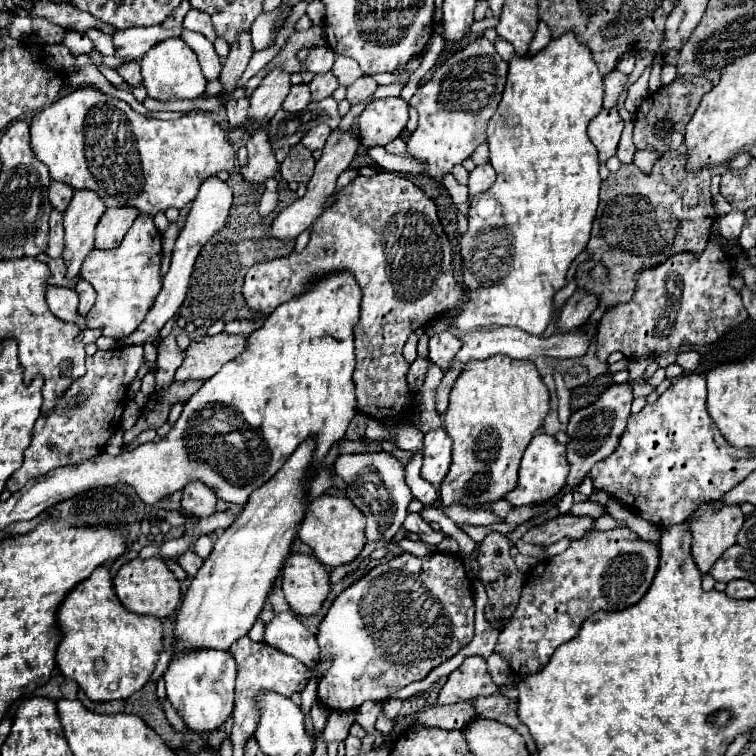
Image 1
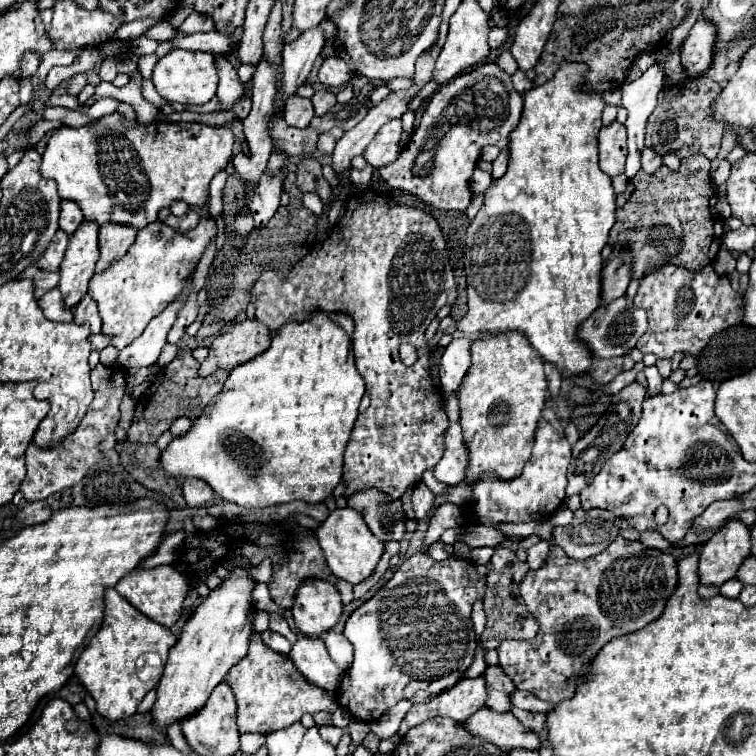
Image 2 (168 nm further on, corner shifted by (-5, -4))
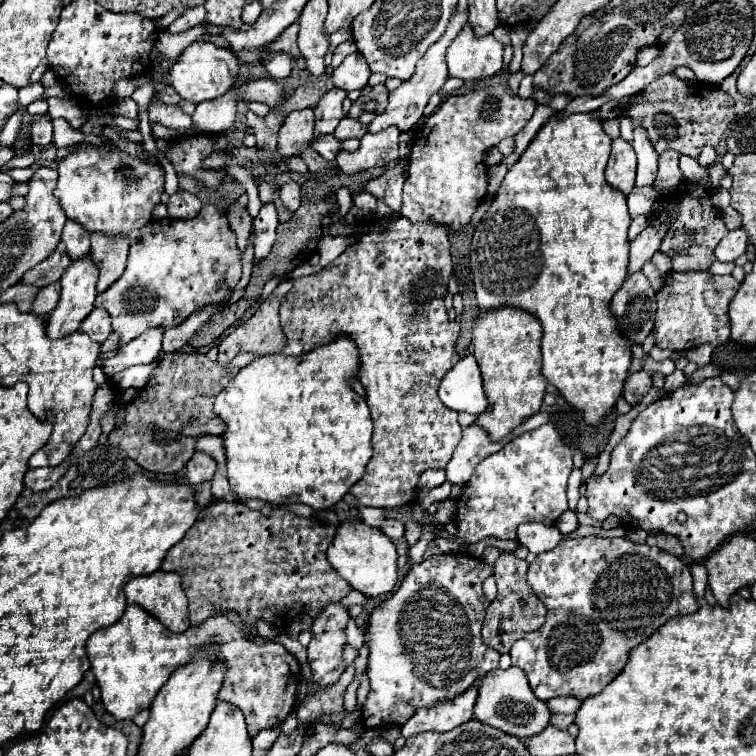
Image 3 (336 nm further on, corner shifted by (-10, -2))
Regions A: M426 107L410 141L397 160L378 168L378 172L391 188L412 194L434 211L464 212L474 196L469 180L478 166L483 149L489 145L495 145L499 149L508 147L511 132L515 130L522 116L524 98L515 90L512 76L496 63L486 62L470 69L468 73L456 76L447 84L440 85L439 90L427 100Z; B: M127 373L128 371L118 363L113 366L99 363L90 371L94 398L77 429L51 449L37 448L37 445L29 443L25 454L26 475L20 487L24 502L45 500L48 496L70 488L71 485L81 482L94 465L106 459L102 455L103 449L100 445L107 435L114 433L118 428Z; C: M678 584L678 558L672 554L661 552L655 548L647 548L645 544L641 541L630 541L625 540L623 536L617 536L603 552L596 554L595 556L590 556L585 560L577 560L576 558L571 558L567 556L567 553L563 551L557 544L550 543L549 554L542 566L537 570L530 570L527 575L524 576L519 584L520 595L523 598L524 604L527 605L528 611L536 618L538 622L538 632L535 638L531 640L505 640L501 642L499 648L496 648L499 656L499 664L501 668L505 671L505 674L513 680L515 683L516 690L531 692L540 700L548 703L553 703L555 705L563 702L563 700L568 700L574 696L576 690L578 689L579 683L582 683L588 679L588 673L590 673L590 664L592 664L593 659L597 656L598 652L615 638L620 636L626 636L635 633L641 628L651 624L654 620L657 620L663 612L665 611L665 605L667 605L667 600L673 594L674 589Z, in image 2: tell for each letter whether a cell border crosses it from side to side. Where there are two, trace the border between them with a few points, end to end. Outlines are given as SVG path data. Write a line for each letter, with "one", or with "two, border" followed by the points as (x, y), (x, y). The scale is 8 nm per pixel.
A: one
B: one
C: one

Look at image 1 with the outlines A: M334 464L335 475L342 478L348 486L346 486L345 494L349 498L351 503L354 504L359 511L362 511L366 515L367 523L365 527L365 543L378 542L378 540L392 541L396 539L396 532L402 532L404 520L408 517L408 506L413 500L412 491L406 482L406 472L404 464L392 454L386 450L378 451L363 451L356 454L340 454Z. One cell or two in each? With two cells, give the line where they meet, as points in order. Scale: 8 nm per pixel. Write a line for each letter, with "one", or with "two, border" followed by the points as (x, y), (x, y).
A: one

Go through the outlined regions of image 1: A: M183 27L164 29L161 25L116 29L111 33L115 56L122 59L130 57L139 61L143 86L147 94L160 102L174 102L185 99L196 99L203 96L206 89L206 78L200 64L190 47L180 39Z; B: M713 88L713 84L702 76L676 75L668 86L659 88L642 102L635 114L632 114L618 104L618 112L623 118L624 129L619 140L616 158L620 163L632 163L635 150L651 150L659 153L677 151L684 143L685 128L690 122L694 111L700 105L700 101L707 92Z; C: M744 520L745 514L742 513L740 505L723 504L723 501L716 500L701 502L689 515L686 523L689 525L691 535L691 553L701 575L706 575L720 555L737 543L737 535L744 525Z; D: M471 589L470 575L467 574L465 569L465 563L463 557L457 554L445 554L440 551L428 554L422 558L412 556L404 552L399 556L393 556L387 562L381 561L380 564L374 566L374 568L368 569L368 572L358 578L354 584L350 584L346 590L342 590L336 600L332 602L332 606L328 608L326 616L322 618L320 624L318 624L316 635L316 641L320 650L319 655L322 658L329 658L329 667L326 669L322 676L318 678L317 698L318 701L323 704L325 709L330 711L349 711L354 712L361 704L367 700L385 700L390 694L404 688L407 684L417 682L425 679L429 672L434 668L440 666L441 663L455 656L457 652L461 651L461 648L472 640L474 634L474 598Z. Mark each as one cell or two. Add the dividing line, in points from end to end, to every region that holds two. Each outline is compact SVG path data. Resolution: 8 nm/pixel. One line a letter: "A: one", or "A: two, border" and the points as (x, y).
A: two, border (179, 37), (173, 36), (155, 43), (139, 60)
B: two, border (635, 114), (632, 126), (632, 143), (636, 149)
C: one
D: one

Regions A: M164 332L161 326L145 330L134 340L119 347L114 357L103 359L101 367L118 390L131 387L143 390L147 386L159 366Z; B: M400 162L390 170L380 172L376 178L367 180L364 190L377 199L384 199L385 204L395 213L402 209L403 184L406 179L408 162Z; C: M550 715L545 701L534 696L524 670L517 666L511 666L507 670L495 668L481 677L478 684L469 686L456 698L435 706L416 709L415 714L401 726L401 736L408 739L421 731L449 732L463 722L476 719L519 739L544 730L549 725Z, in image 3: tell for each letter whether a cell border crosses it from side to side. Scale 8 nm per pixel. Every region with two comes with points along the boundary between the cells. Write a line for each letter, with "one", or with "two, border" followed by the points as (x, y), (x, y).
A: two, border (157, 360), (127, 367), (120, 370), (112, 379)
B: one
C: two, border (477, 684), (477, 698), (473, 705), (473, 718)

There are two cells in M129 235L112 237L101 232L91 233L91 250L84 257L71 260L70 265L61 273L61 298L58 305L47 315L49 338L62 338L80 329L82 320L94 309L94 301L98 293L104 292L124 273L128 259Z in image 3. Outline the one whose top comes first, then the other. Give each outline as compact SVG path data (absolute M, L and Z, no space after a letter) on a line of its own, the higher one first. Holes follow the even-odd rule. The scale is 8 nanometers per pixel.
M101 232L91 233L89 253L99 268L98 293L104 292L124 273L129 246L129 235L112 237Z
M90 253L84 257L71 260L70 265L61 273L59 284L61 284L61 298L58 305L47 315L49 338L62 338L71 332L80 329L82 320L94 309L94 301L97 291L97 280L99 278L99 268Z

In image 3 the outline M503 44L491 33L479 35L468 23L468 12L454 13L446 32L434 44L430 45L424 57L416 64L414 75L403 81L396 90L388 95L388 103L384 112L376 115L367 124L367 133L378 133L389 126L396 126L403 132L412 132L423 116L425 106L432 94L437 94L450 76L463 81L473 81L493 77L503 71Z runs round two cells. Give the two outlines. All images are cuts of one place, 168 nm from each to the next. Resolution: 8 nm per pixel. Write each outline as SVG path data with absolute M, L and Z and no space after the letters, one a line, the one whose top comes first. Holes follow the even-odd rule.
M456 11L447 26L446 32L434 44L430 45L427 53L416 64L414 75L410 79L403 81L396 90L389 92L388 103L384 112L376 115L376 118L367 124L367 133L382 132L389 126L396 126L397 129L401 130L401 133L412 132L413 129L410 129L412 126L416 128L417 122L423 116L428 100L430 100L432 94L438 93L449 77L445 54L448 46L456 39L456 36L462 31L466 23L468 23L468 12Z
M466 23L448 46L445 60L449 76L463 81L493 77L503 71L503 44L491 33L479 35Z

